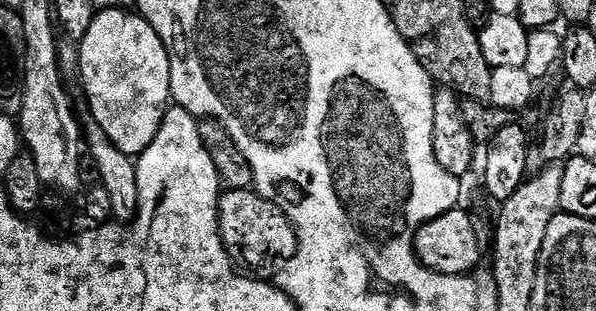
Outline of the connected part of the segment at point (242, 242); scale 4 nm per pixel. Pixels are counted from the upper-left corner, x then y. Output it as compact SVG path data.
M231 188L223 191L220 201L222 241L235 265L246 270L270 268L277 260L285 262L298 253L298 232L285 211L254 191L258 190Z

